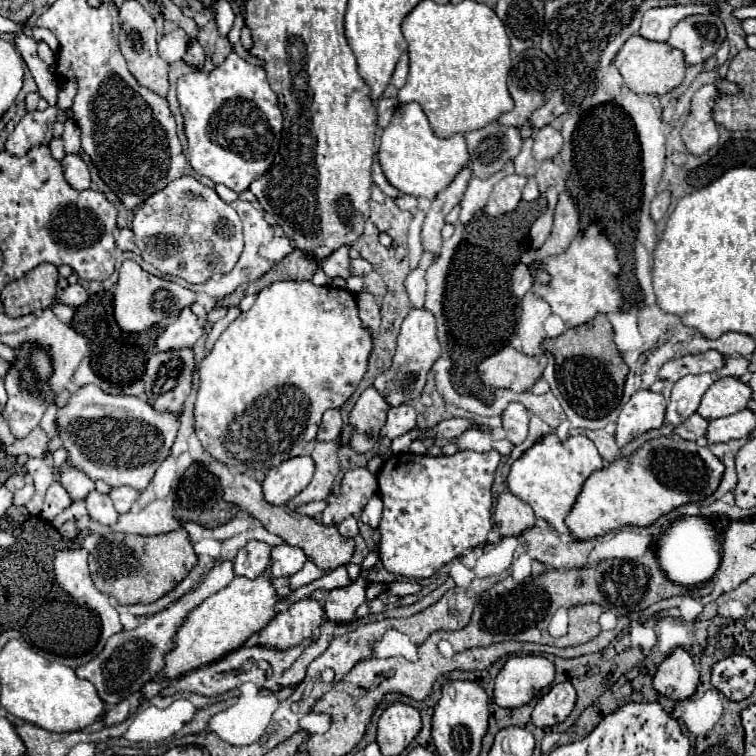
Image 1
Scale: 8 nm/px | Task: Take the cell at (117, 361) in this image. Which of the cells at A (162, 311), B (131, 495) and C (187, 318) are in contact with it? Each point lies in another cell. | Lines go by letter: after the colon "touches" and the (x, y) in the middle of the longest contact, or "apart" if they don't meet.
A: touches (131, 332)
B: apart
C: touches (156, 338)

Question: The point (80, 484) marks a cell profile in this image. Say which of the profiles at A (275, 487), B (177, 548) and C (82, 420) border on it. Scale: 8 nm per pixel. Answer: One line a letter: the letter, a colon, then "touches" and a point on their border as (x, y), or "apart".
A: apart
B: apart
C: touches (81, 470)

